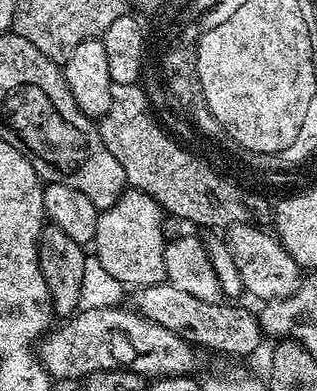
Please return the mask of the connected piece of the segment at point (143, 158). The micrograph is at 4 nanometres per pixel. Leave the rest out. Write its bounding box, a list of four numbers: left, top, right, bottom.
[97,106,248,229]

